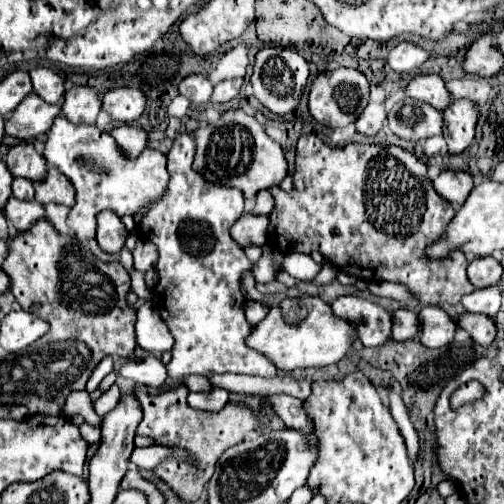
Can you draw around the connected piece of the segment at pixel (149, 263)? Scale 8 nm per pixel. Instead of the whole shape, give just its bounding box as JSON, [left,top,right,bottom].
[132,238,158,272]

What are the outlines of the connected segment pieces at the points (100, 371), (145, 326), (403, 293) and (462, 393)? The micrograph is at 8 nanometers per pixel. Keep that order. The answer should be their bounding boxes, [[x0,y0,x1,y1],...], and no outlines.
[[86,356,114,392],[135,301,174,354],[368,282,412,304],[450,381,485,409]]

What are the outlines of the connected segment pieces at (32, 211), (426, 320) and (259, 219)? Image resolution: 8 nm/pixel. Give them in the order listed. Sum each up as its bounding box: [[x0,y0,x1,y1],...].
[[4,198,44,232],[418,306,456,348],[230,214,268,246]]

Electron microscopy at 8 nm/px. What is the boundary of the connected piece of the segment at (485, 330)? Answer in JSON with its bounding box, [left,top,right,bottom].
[458,312,496,346]

